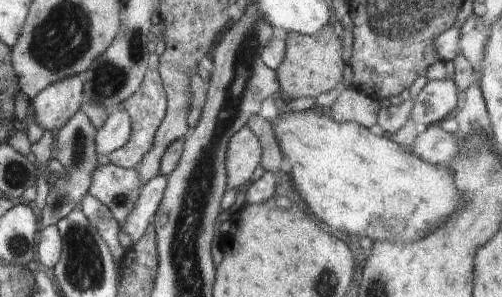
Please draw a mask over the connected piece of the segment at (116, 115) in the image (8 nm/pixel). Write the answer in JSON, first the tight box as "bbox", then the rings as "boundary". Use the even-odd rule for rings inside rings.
{"bbox":[95,108,132,154],"boundary":[[[118,108],[110,112],[105,125],[99,131],[95,130],[95,145],[97,154],[110,154],[125,146],[132,135],[132,121],[129,113]]]}

